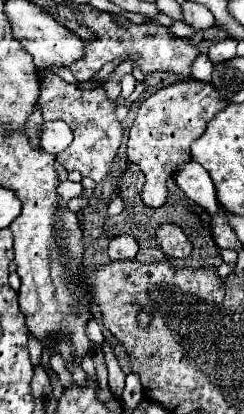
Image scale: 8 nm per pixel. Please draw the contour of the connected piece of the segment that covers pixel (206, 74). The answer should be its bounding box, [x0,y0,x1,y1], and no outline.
[192,55,212,82]

